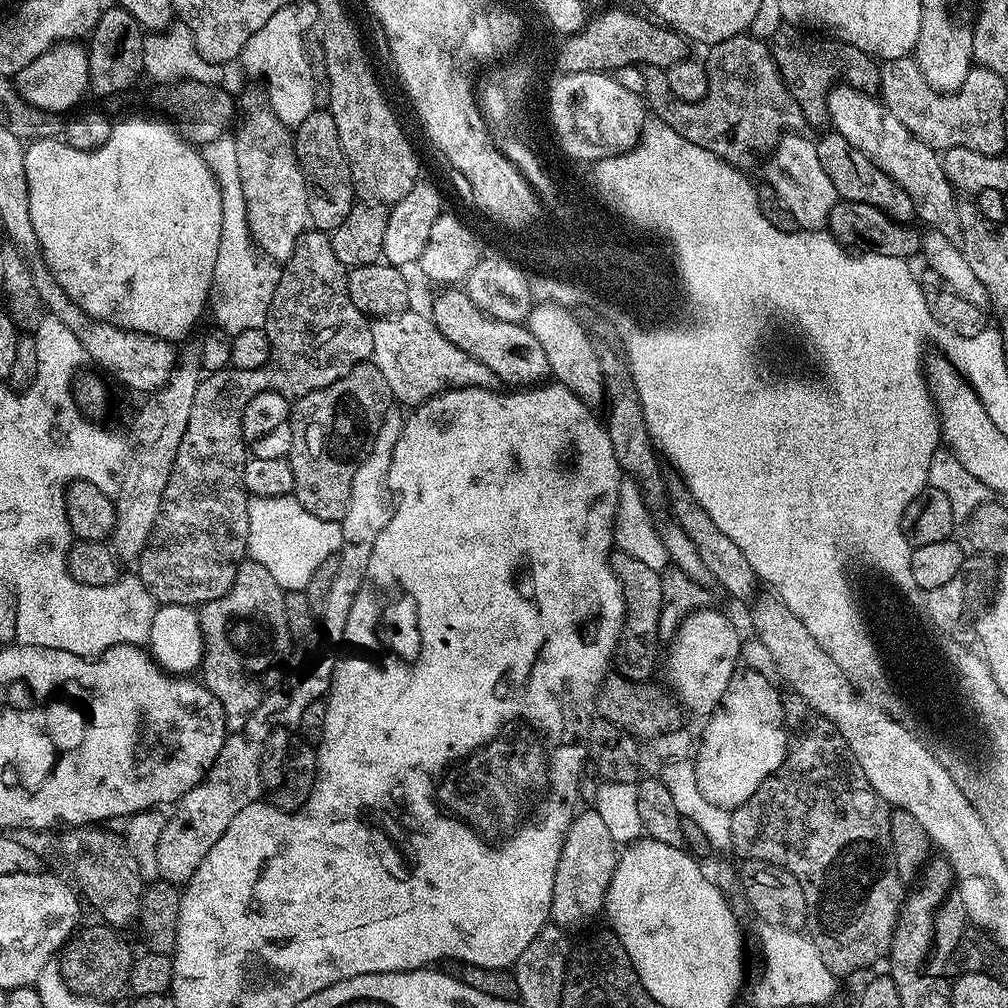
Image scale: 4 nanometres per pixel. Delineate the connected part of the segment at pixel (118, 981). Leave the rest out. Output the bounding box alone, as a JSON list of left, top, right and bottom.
[59,922,134,1002]

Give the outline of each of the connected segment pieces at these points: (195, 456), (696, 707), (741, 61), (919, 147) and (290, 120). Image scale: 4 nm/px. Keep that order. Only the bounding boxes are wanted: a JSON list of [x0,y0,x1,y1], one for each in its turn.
[[138,230,374,605],[666,611,742,714],[642,34,806,170],[826,82,959,238],[238,2,316,130]]

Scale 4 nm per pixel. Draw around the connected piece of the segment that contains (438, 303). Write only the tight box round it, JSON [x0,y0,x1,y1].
[430,286,549,386]

